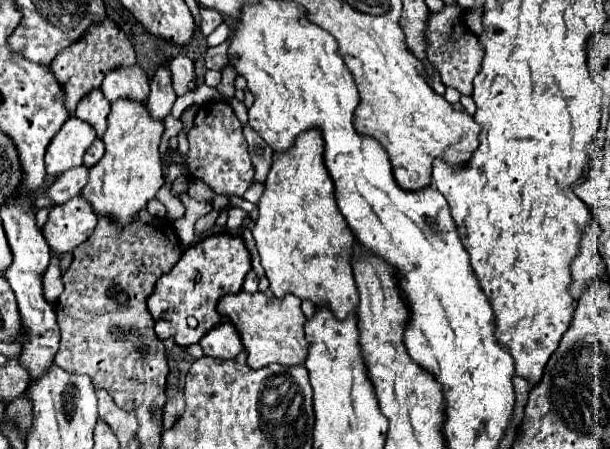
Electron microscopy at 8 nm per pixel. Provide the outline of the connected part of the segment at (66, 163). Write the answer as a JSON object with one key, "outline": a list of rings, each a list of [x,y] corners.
{"outline":[[[70,117],[56,137],[50,141],[46,151],[46,173],[60,175],[68,169],[80,167],[86,149],[96,139],[96,131],[78,117]]]}

